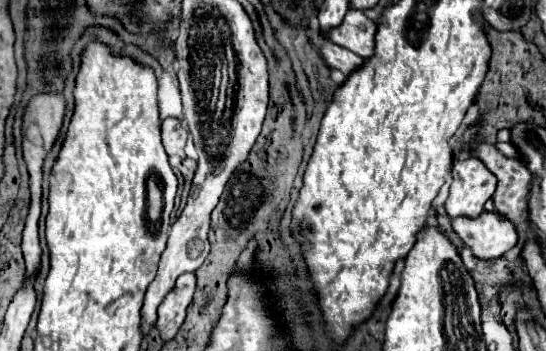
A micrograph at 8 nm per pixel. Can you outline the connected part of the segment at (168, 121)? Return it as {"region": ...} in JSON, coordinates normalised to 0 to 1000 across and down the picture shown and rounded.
{"region":[[[302,336],[295,353],[299,376],[299,416],[310,444],[332,444],[339,450],[339,405],[346,393],[342,365],[328,336]]]}

